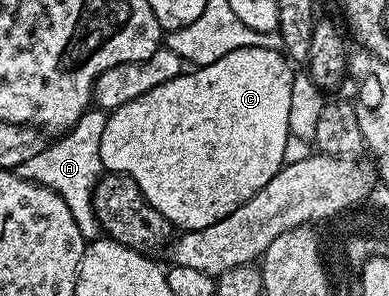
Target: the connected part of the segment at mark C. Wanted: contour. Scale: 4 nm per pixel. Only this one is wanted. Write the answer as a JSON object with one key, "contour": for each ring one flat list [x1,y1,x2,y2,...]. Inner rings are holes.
{"contour":[[276,46,248,47,247,49,235,49,235,53,227,53,227,57,219,57,206,67,186,70,179,77,166,81,164,85,158,85,151,89,151,93,143,93,143,97,135,97,135,101,127,101,127,105,115,108,109,115,107,129,103,129,103,141,101,142,101,166,106,172,120,173,129,176,136,181,139,189,145,195,146,201,155,208,174,228,181,231,194,231,195,229,207,229,207,225,215,225,223,217,235,213,239,205,251,201,275,173,285,166,287,156,285,150,291,144,289,133,289,118,291,117,291,85,295,71,288,58]]}

